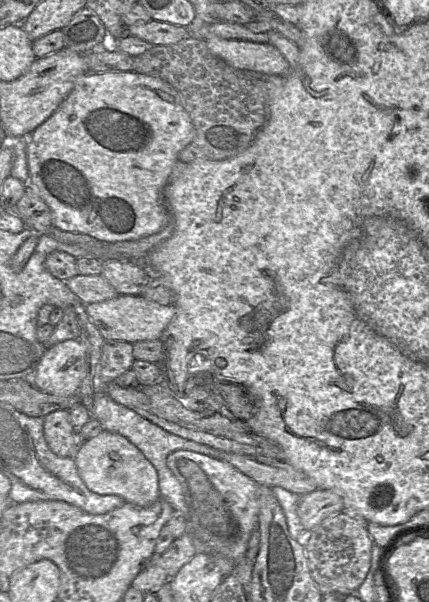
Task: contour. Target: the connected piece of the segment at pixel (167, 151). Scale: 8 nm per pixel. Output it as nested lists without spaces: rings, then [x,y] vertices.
[[[134,71],[85,73],[78,77],[74,88],[59,108],[27,137],[29,182],[36,194],[49,206],[54,227],[80,232],[105,242],[132,241],[160,232],[169,223],[163,190],[178,163],[178,155],[195,137],[195,128],[185,110],[178,91],[167,81]]]

